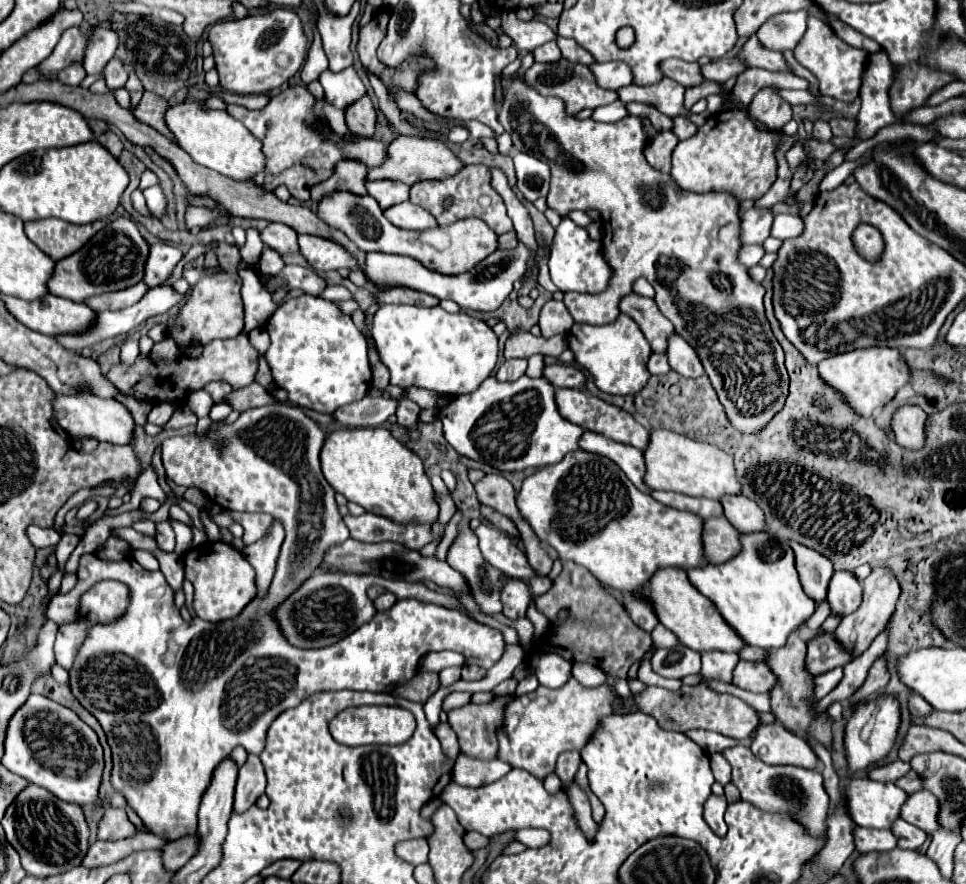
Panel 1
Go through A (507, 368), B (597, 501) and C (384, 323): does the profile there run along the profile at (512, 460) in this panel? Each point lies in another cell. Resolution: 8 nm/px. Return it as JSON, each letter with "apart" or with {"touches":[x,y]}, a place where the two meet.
{"A":{"touches":[506,382]},"B":{"touches":[559,460]},"C":{"touches":[471,391]}}

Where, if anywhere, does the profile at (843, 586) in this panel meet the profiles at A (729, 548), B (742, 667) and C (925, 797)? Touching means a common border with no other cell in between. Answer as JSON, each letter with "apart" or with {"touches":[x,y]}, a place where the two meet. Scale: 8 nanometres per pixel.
{"A":"apart","B":"apart","C":"apart"}

